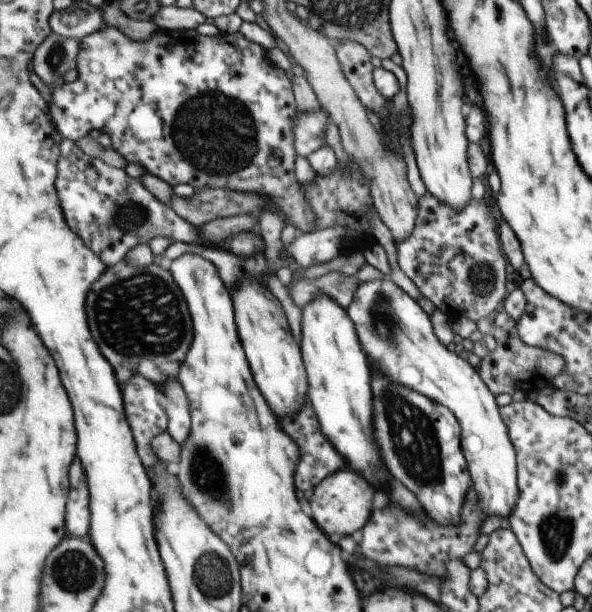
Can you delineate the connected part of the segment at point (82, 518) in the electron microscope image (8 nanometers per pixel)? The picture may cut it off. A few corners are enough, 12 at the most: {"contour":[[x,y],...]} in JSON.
{"contour":[[80,459],[70,469],[68,531],[90,531],[90,491]]}

